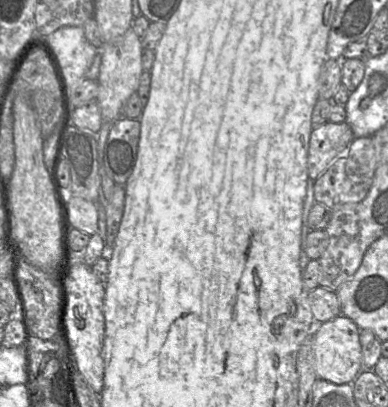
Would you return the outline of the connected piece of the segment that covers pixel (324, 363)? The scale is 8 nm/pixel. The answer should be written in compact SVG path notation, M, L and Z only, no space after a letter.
M339 315L314 327L311 348L314 369L318 378L335 384L353 383L364 370L360 332L358 325L344 315Z

